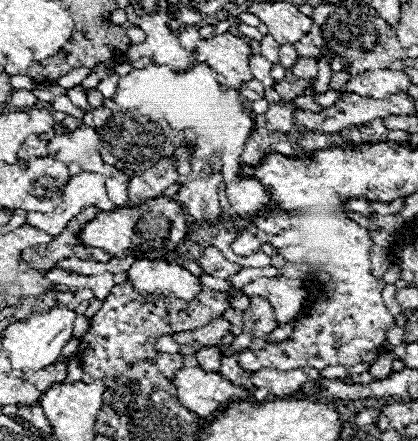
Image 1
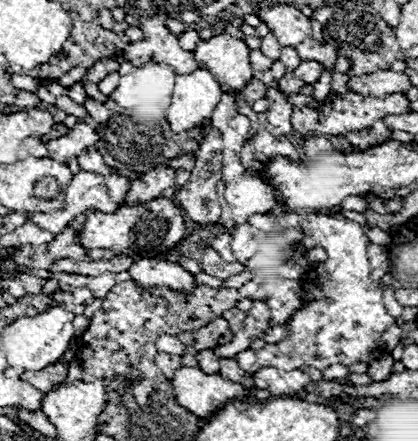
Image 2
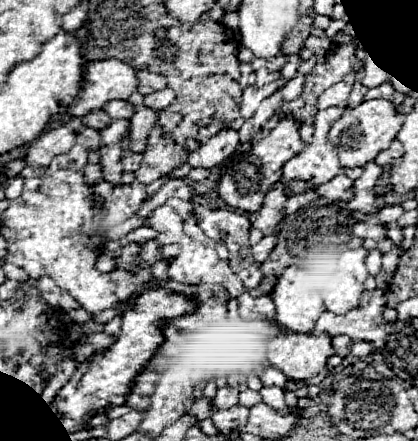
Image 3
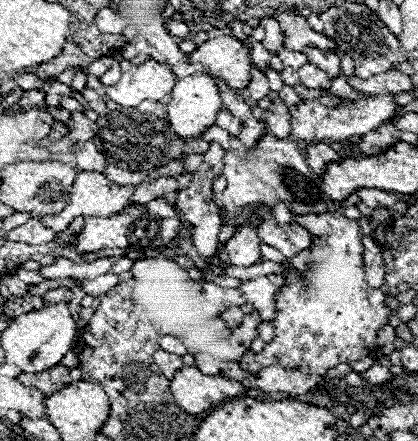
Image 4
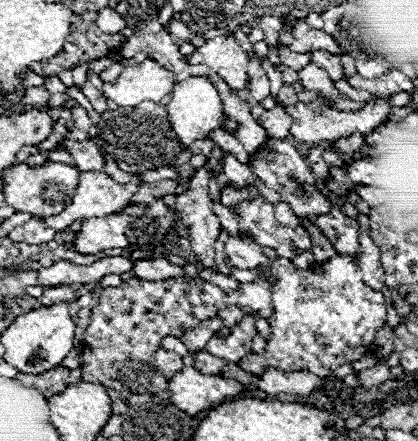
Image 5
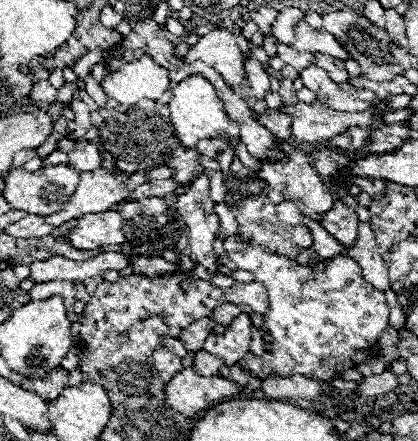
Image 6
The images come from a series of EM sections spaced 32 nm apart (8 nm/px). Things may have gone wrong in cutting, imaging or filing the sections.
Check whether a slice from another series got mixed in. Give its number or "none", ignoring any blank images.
none

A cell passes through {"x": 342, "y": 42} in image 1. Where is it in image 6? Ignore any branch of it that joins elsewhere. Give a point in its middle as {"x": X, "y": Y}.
{"x": 382, "y": 60}

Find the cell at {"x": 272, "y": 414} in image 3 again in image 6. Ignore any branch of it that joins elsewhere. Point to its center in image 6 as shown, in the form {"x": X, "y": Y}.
{"x": 308, "y": 39}

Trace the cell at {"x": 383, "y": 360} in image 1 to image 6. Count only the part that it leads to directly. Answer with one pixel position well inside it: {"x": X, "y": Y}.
{"x": 373, "y": 386}

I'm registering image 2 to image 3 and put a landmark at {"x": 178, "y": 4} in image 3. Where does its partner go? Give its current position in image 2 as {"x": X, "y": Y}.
{"x": 96, "y": 403}

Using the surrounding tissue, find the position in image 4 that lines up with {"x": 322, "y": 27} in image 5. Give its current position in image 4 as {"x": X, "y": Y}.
{"x": 322, "y": 27}

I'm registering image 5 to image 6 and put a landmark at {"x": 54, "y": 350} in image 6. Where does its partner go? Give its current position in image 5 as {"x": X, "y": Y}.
{"x": 56, "y": 352}

